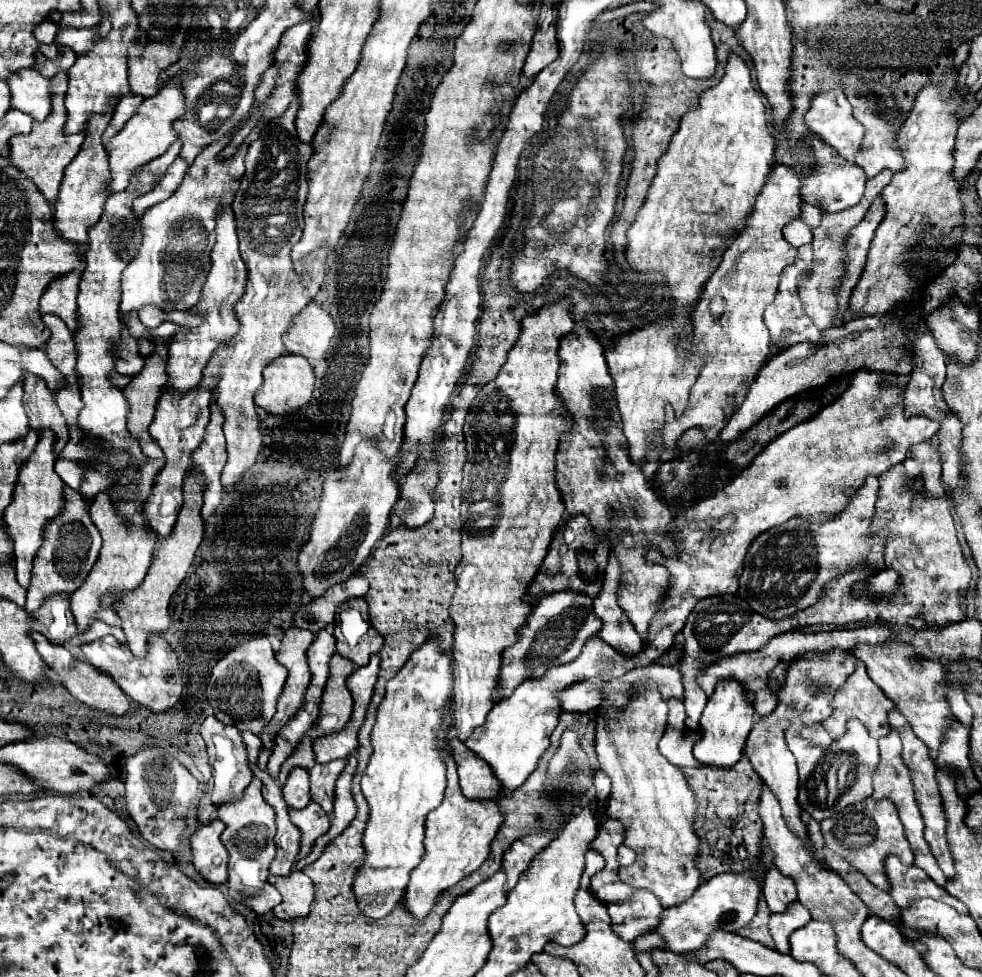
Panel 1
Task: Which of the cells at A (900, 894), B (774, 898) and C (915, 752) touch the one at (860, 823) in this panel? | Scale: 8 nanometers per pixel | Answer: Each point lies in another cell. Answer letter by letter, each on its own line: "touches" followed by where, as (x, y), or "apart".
A: touches (885, 866)
B: apart
C: apart

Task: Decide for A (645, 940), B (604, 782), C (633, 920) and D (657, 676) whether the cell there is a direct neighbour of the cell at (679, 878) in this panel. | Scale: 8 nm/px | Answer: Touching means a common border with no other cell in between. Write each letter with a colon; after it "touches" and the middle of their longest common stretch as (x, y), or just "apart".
A: apart
B: touches (611, 782)
C: touches (653, 894)
D: touches (657, 688)

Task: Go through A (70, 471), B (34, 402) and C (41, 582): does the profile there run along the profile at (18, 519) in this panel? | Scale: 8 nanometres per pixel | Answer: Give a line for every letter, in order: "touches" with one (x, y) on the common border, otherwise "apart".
A: touches (57, 473)
B: touches (52, 435)
C: touches (44, 532)

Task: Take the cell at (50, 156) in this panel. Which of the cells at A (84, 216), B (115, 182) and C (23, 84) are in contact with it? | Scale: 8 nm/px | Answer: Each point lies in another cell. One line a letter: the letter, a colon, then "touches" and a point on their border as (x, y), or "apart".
A: touches (66, 168)
B: apart
C: touches (50, 104)

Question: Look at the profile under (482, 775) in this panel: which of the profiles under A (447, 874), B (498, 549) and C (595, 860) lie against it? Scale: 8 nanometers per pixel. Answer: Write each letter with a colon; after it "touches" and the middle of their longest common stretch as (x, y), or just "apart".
A: touches (459, 779)
B: touches (458, 738)
C: apart

